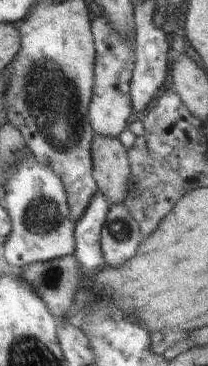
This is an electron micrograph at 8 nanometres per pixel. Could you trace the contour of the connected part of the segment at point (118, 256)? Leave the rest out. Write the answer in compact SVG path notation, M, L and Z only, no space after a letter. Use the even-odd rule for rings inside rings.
M113 202L106 213L100 235L104 263L119 267L134 257L142 240L139 224L123 202Z

